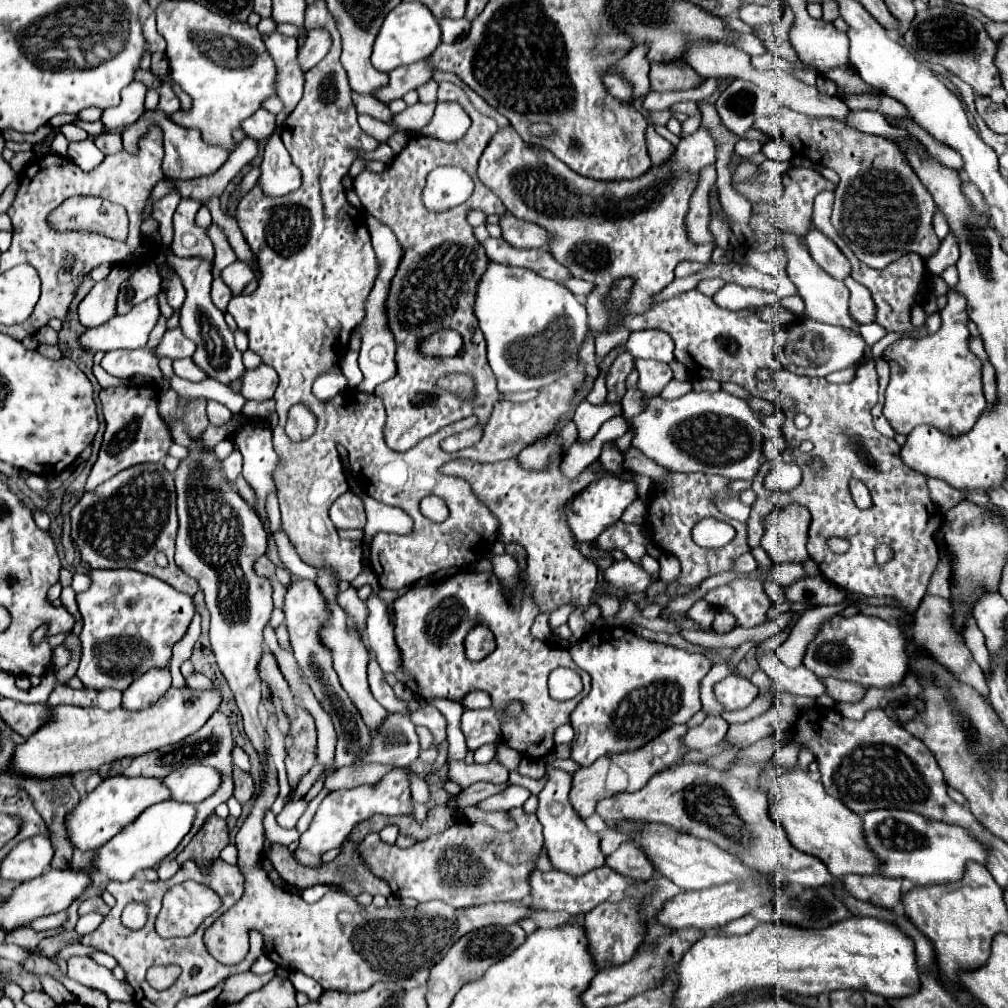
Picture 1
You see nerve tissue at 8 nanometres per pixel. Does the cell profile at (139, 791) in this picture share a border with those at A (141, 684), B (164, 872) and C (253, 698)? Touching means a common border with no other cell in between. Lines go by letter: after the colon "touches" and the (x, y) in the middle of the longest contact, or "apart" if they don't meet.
A: apart
B: apart
C: apart

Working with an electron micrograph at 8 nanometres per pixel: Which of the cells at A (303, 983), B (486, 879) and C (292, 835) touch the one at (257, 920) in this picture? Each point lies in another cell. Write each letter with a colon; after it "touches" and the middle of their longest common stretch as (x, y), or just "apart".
A: touches (310, 977)
B: touches (470, 906)
C: touches (263, 824)

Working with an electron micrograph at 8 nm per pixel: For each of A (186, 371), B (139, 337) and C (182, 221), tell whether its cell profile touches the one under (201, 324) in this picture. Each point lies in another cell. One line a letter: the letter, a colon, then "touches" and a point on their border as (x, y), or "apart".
A: touches (198, 367)
B: apart
C: touches (191, 257)

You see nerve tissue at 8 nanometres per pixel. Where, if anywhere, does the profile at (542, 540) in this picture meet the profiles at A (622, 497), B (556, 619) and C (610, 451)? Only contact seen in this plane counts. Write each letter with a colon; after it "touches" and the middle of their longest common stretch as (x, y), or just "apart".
A: touches (566, 508)
B: touches (564, 604)
C: touches (602, 467)

